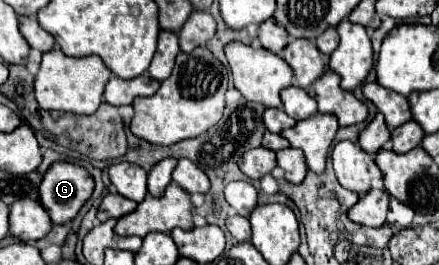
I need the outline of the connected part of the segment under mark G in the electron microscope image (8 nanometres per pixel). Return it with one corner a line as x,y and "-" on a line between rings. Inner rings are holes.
55,162
45,172
39,186
39,202
49,212
53,224
71,222
93,194
89,172
71,162

